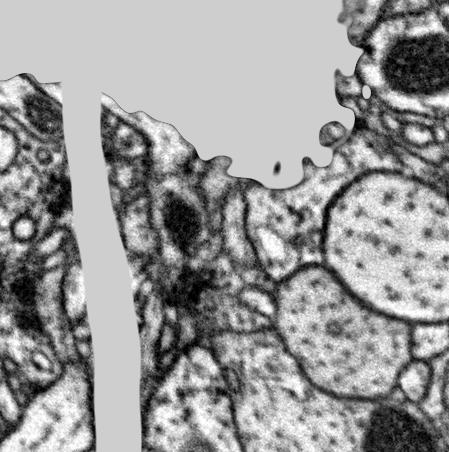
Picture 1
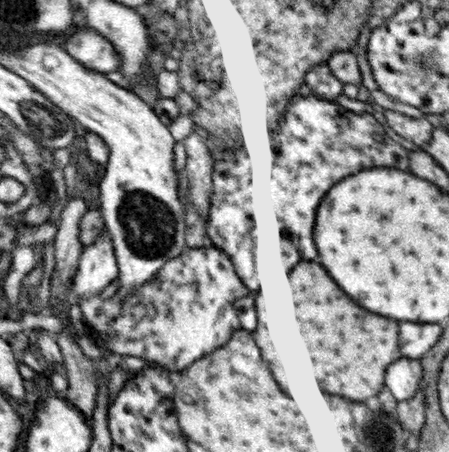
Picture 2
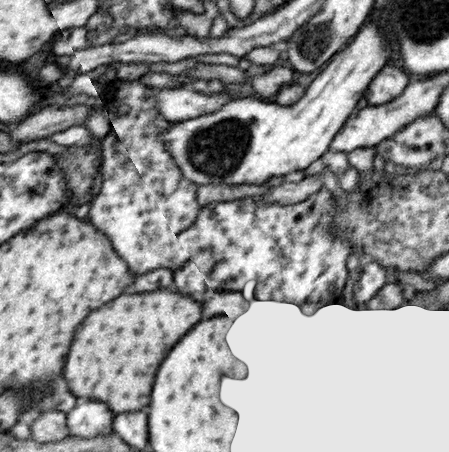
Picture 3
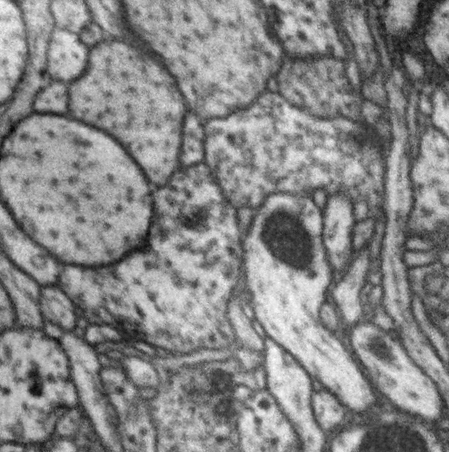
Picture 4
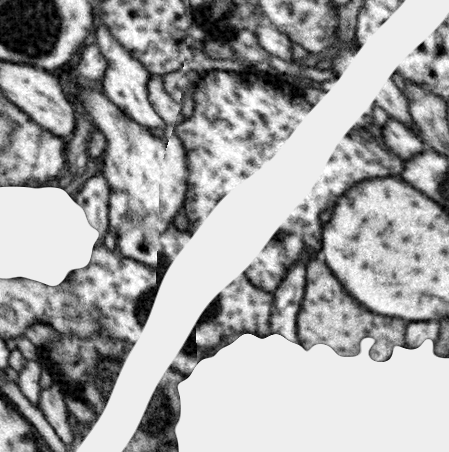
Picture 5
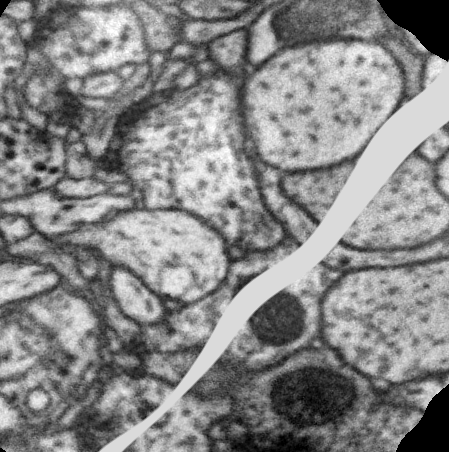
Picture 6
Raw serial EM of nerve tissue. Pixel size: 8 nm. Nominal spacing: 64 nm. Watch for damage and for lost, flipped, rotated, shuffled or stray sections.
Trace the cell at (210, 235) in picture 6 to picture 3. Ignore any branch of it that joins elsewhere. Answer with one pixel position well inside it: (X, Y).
(247, 142)

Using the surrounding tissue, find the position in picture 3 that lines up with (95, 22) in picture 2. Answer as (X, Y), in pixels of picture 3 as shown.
(418, 88)

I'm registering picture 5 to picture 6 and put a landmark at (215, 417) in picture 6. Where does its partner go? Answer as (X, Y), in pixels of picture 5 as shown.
(44, 319)

